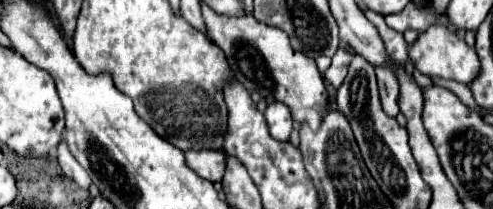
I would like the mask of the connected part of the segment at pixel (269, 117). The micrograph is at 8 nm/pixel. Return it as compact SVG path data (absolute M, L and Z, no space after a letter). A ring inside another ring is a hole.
M270 103L264 111L264 117L268 121L270 127L270 135L274 135L274 139L278 141L288 141L290 139L290 131L292 131L292 115L290 109L284 103Z

